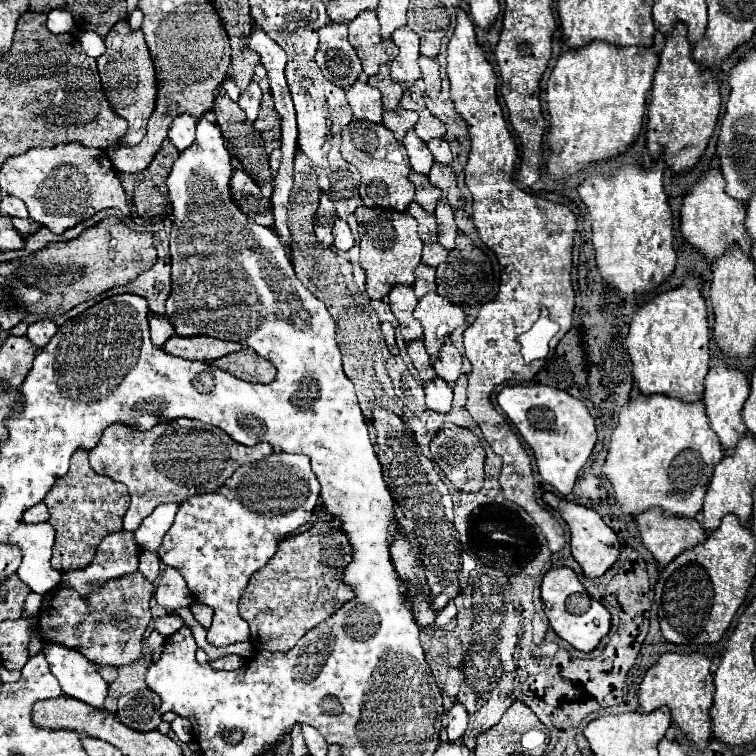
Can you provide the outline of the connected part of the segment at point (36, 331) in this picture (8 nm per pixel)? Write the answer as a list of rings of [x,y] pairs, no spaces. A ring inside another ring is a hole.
[[[45,318],[45,320],[39,320],[39,322],[31,324],[25,336],[29,338],[29,342],[33,342],[41,350],[49,344],[49,340],[53,338],[55,332],[57,332],[57,326],[49,318]]]

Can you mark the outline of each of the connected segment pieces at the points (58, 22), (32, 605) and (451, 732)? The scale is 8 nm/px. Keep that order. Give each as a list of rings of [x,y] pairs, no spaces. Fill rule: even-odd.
[[[51,10],[47,16],[49,16],[47,26],[49,26],[49,30],[53,30],[55,34],[73,32],[75,22],[73,22],[73,18],[71,18],[69,12],[65,12],[65,10]]]
[[[31,592],[31,596],[27,596],[27,600],[25,600],[25,606],[23,606],[25,614],[23,616],[35,616],[35,614],[39,614],[41,602],[43,602],[43,596]]]
[[[455,702],[447,714],[447,736],[451,742],[455,742],[463,736],[467,722],[469,722],[469,712],[465,710],[465,706],[461,702]]]

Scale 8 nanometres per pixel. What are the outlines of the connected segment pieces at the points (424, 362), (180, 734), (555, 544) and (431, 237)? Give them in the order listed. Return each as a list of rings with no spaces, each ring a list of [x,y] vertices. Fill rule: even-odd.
[[[415,340],[413,344],[407,344],[407,354],[411,356],[413,366],[417,368],[421,380],[431,380],[431,378],[437,376],[433,366],[431,366],[431,358],[429,358],[429,354],[427,354],[427,350],[425,350],[421,340]]]
[[[177,718],[173,724],[173,732],[177,734],[177,738],[181,740],[181,742],[191,742],[191,724],[185,720],[185,718]]]
[[[471,142],[471,152],[465,166],[465,182],[473,194],[473,222],[479,238],[495,252],[501,264],[501,286],[497,298],[489,302],[487,308],[479,310],[477,320],[463,334],[465,354],[473,364],[467,388],[467,410],[479,424],[493,452],[503,460],[499,482],[505,498],[519,504],[539,524],[549,542],[549,548],[553,552],[559,552],[565,546],[563,526],[537,504],[531,460],[523,450],[517,434],[511,432],[505,416],[497,414],[489,396],[497,384],[503,384],[507,380],[531,380],[535,376],[537,370],[515,366],[515,356],[519,352],[517,336],[529,330],[539,314],[539,308],[547,308],[549,318],[559,324],[559,332],[555,334],[551,348],[555,348],[559,338],[571,328],[575,308],[575,292],[571,284],[571,250],[577,230],[577,218],[567,206],[549,202],[519,188],[513,180],[515,162],[515,142]]]
[[[411,202],[409,208],[407,208],[407,212],[417,220],[421,240],[423,240],[425,244],[427,244],[427,242],[429,242],[429,244],[437,242],[437,222],[435,222],[435,216],[427,214],[417,202]]]

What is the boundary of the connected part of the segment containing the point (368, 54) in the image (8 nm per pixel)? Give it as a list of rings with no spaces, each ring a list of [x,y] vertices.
[[[363,12],[349,22],[349,42],[361,58],[363,72],[369,76],[375,74],[381,64],[389,64],[397,56],[397,46],[381,38],[375,12]]]

